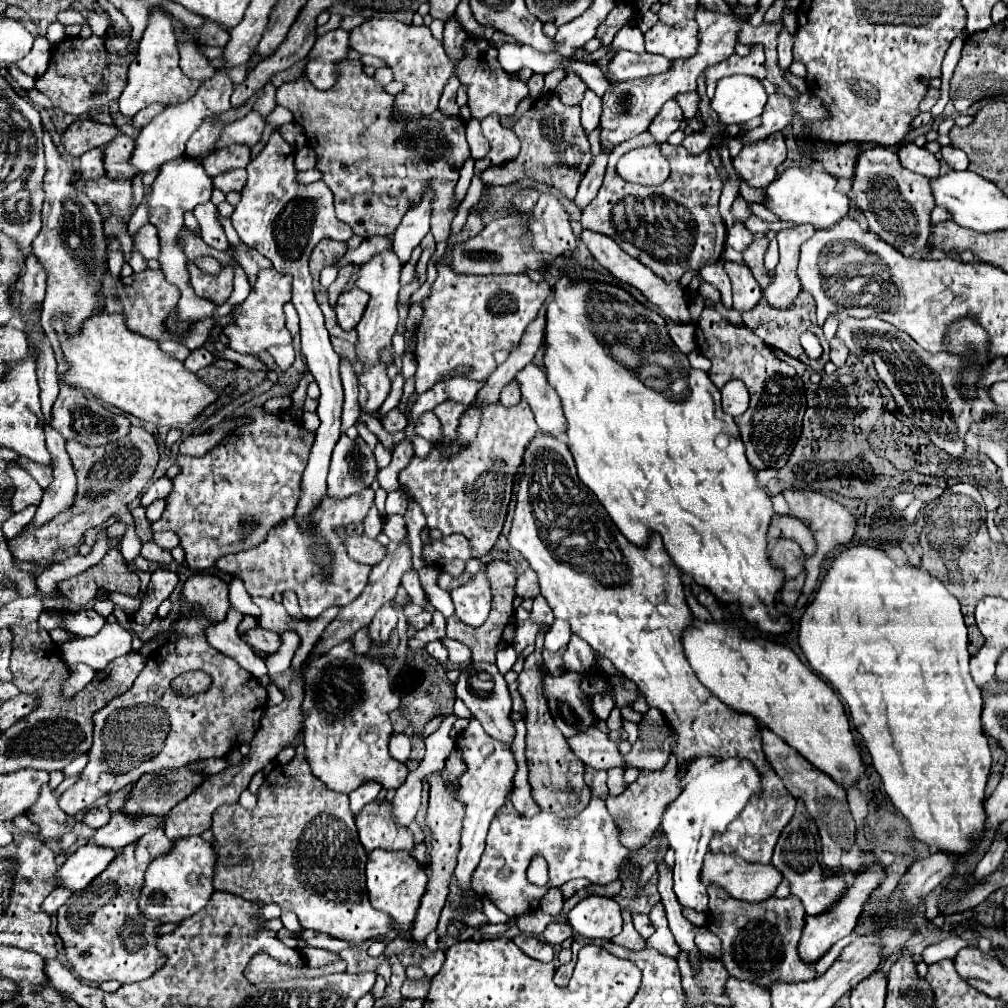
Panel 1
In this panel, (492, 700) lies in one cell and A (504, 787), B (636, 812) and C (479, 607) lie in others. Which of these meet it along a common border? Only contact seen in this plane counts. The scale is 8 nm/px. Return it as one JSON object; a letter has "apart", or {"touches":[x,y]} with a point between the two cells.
{"A":{"touches":[490,735]},"B":"apart","C":"apart"}

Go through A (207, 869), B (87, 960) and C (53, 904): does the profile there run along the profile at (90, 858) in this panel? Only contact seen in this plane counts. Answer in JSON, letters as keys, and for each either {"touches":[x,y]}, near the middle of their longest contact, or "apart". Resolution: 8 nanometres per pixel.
{"A":"apart","B":{"touches":[105,869]},"C":{"touches":[66,888]}}

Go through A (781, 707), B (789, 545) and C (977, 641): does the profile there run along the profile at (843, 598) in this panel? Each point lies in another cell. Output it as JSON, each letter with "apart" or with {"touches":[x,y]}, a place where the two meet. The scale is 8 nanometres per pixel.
{"A":{"touches":[834,690]},"B":"apart","C":{"touches":[967,636]}}

